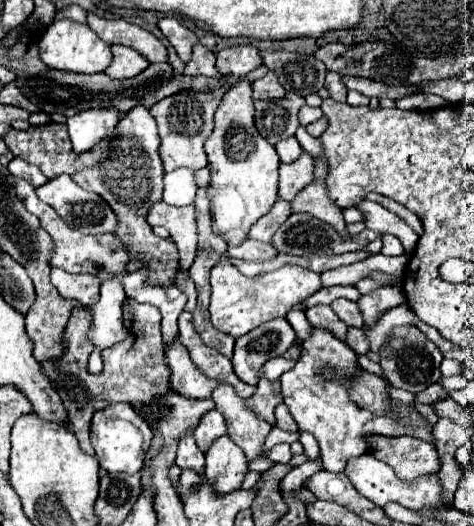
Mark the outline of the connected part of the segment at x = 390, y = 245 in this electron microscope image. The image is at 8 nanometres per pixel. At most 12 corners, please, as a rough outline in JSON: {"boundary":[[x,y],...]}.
{"boundary":[[383,235],[383,255],[401,255],[403,245],[395,235]]}

